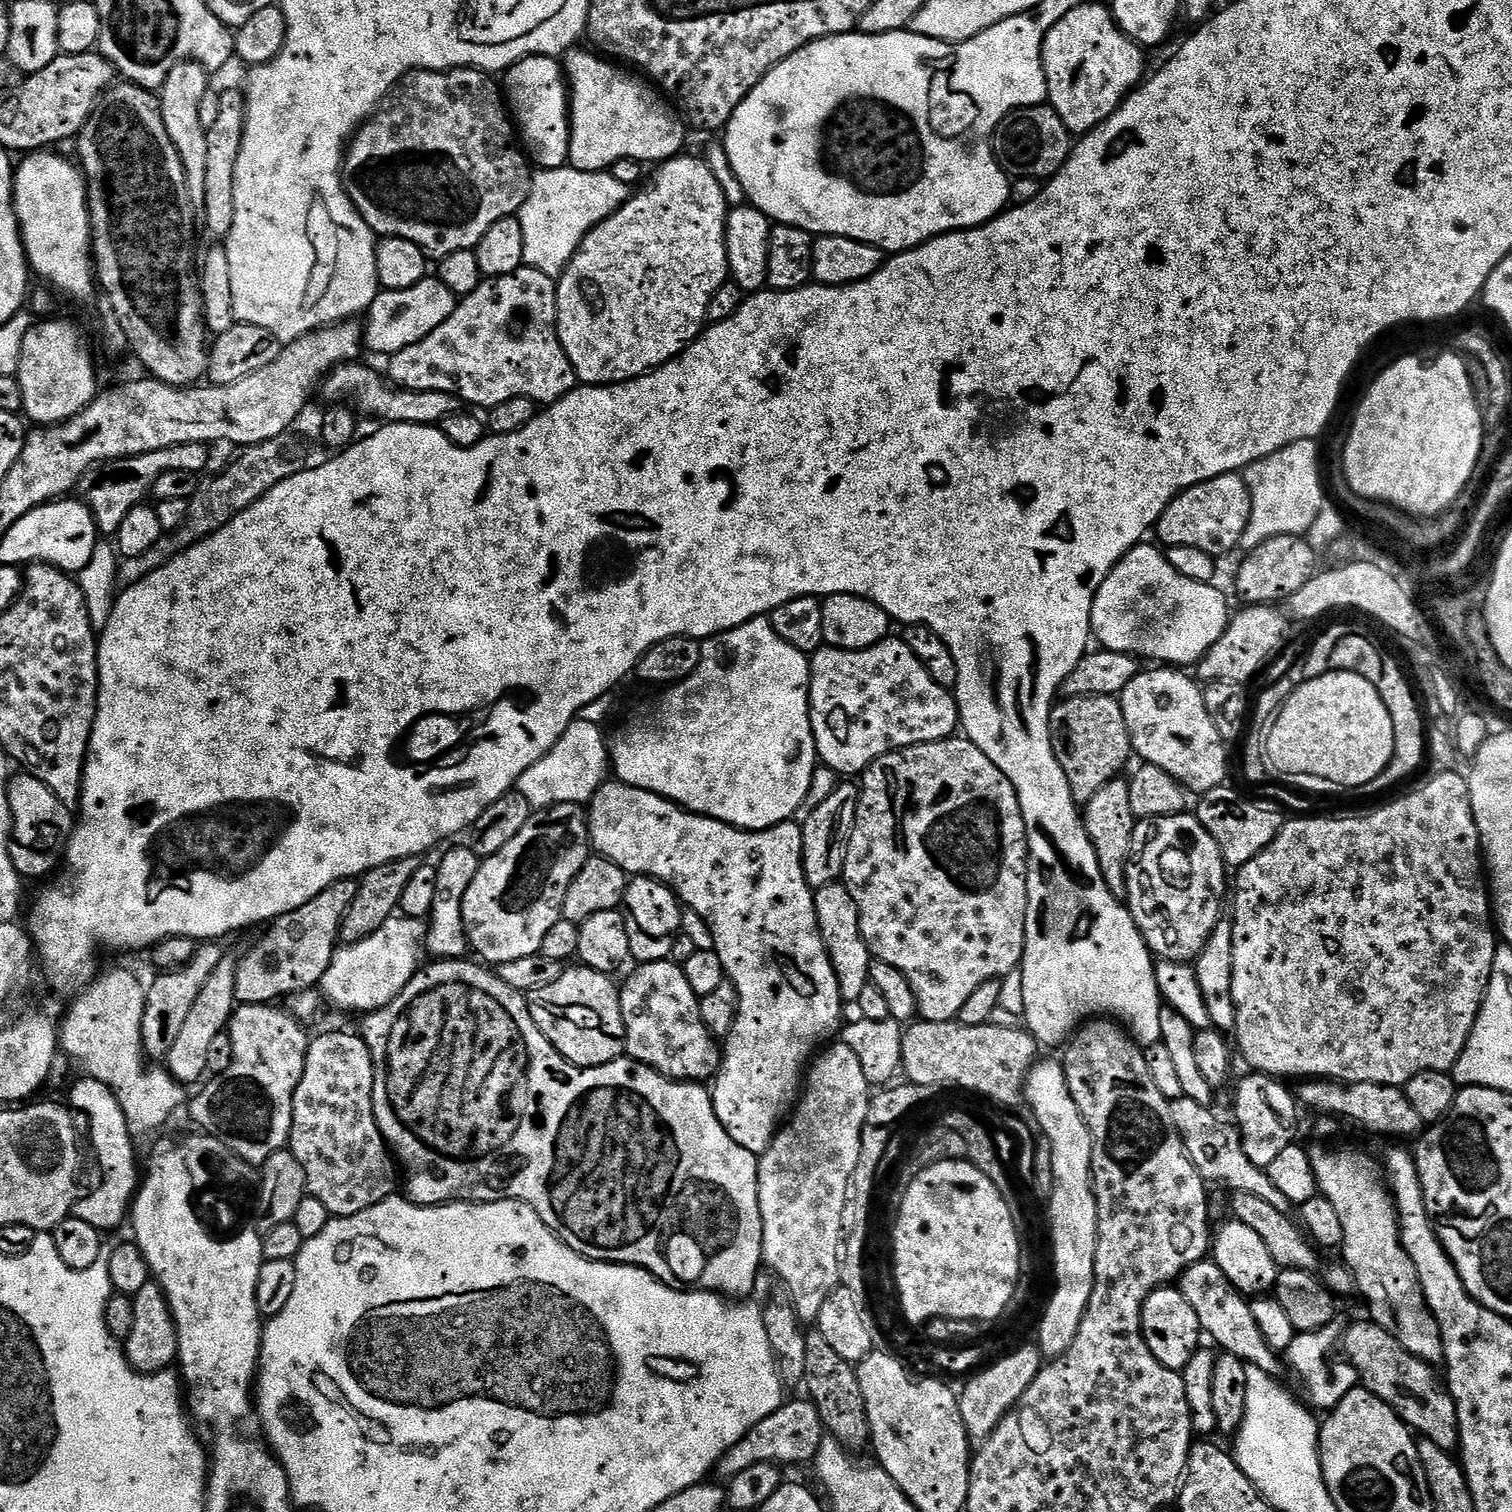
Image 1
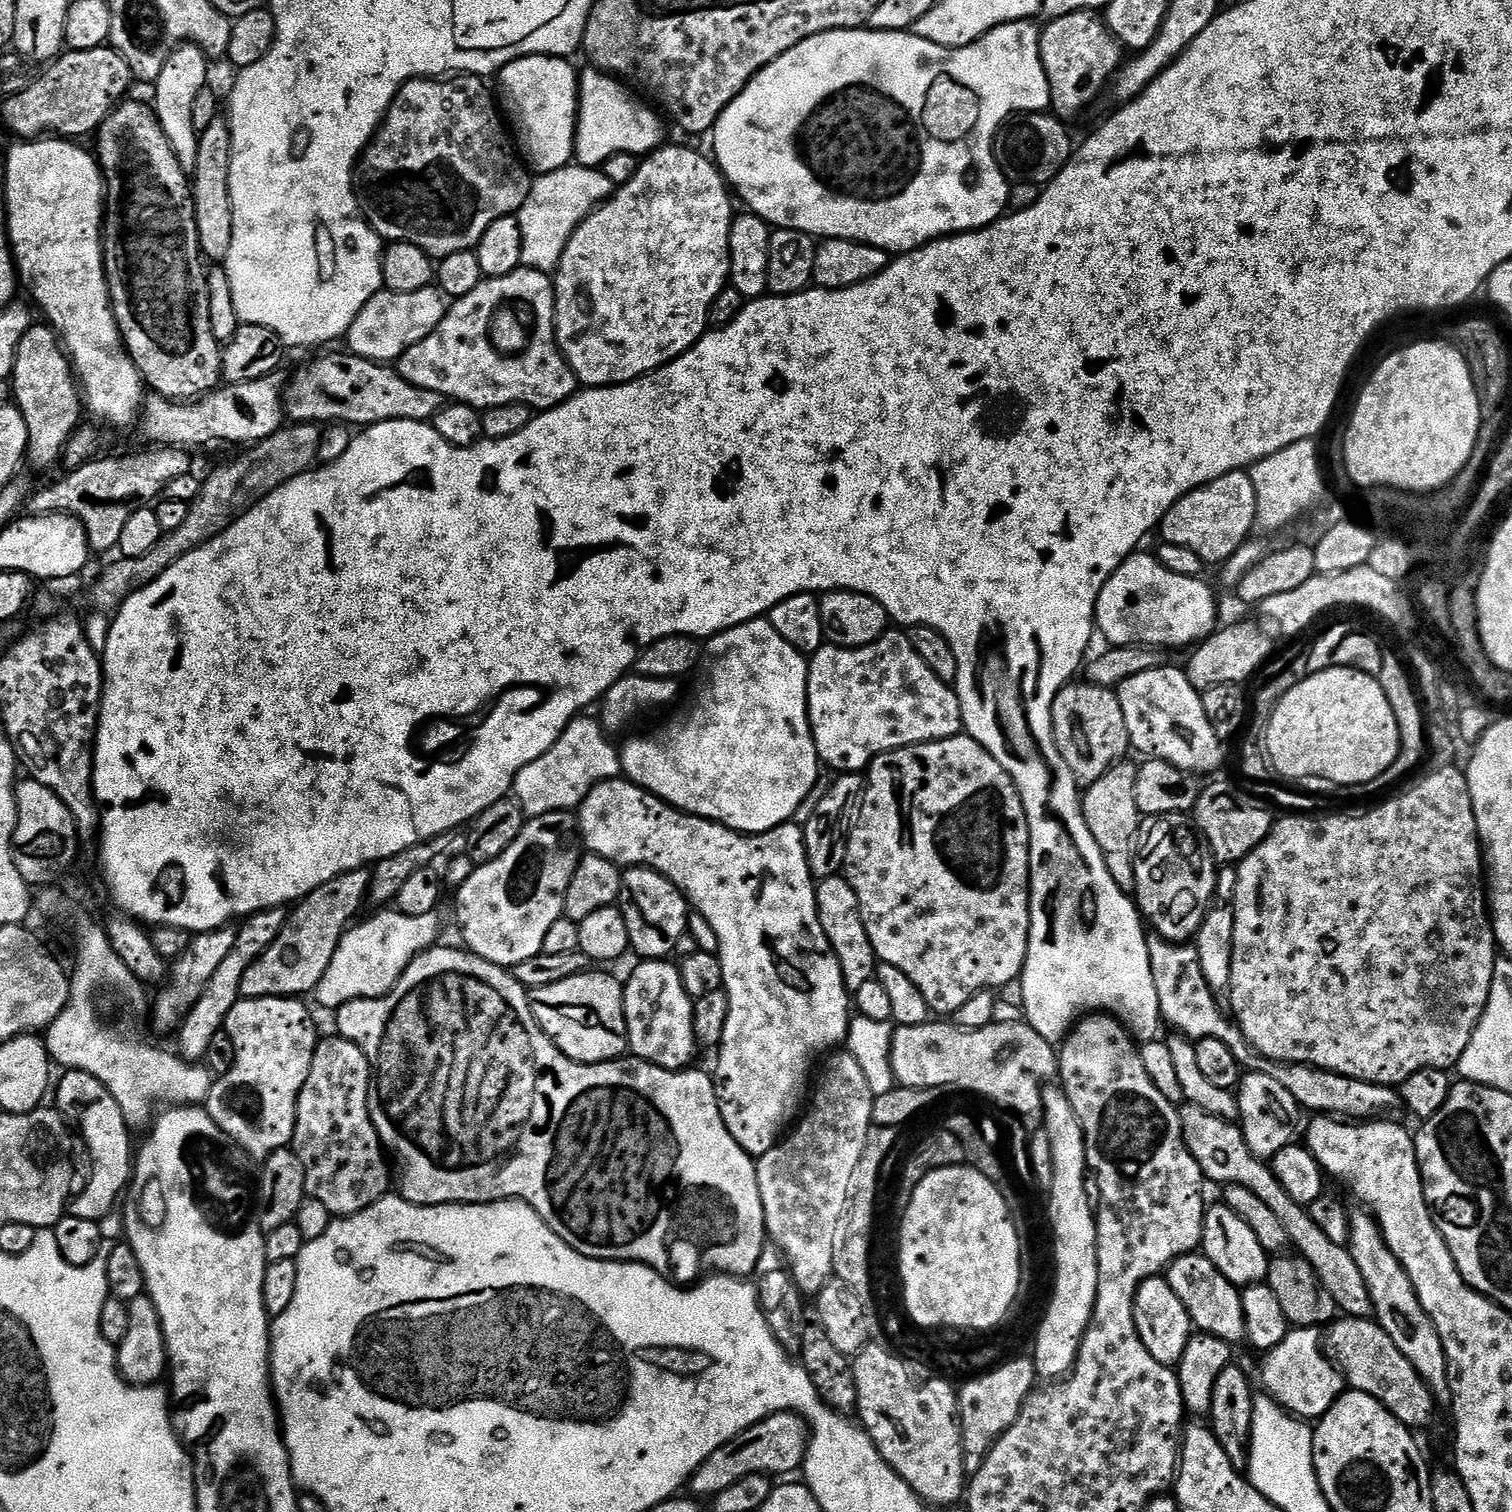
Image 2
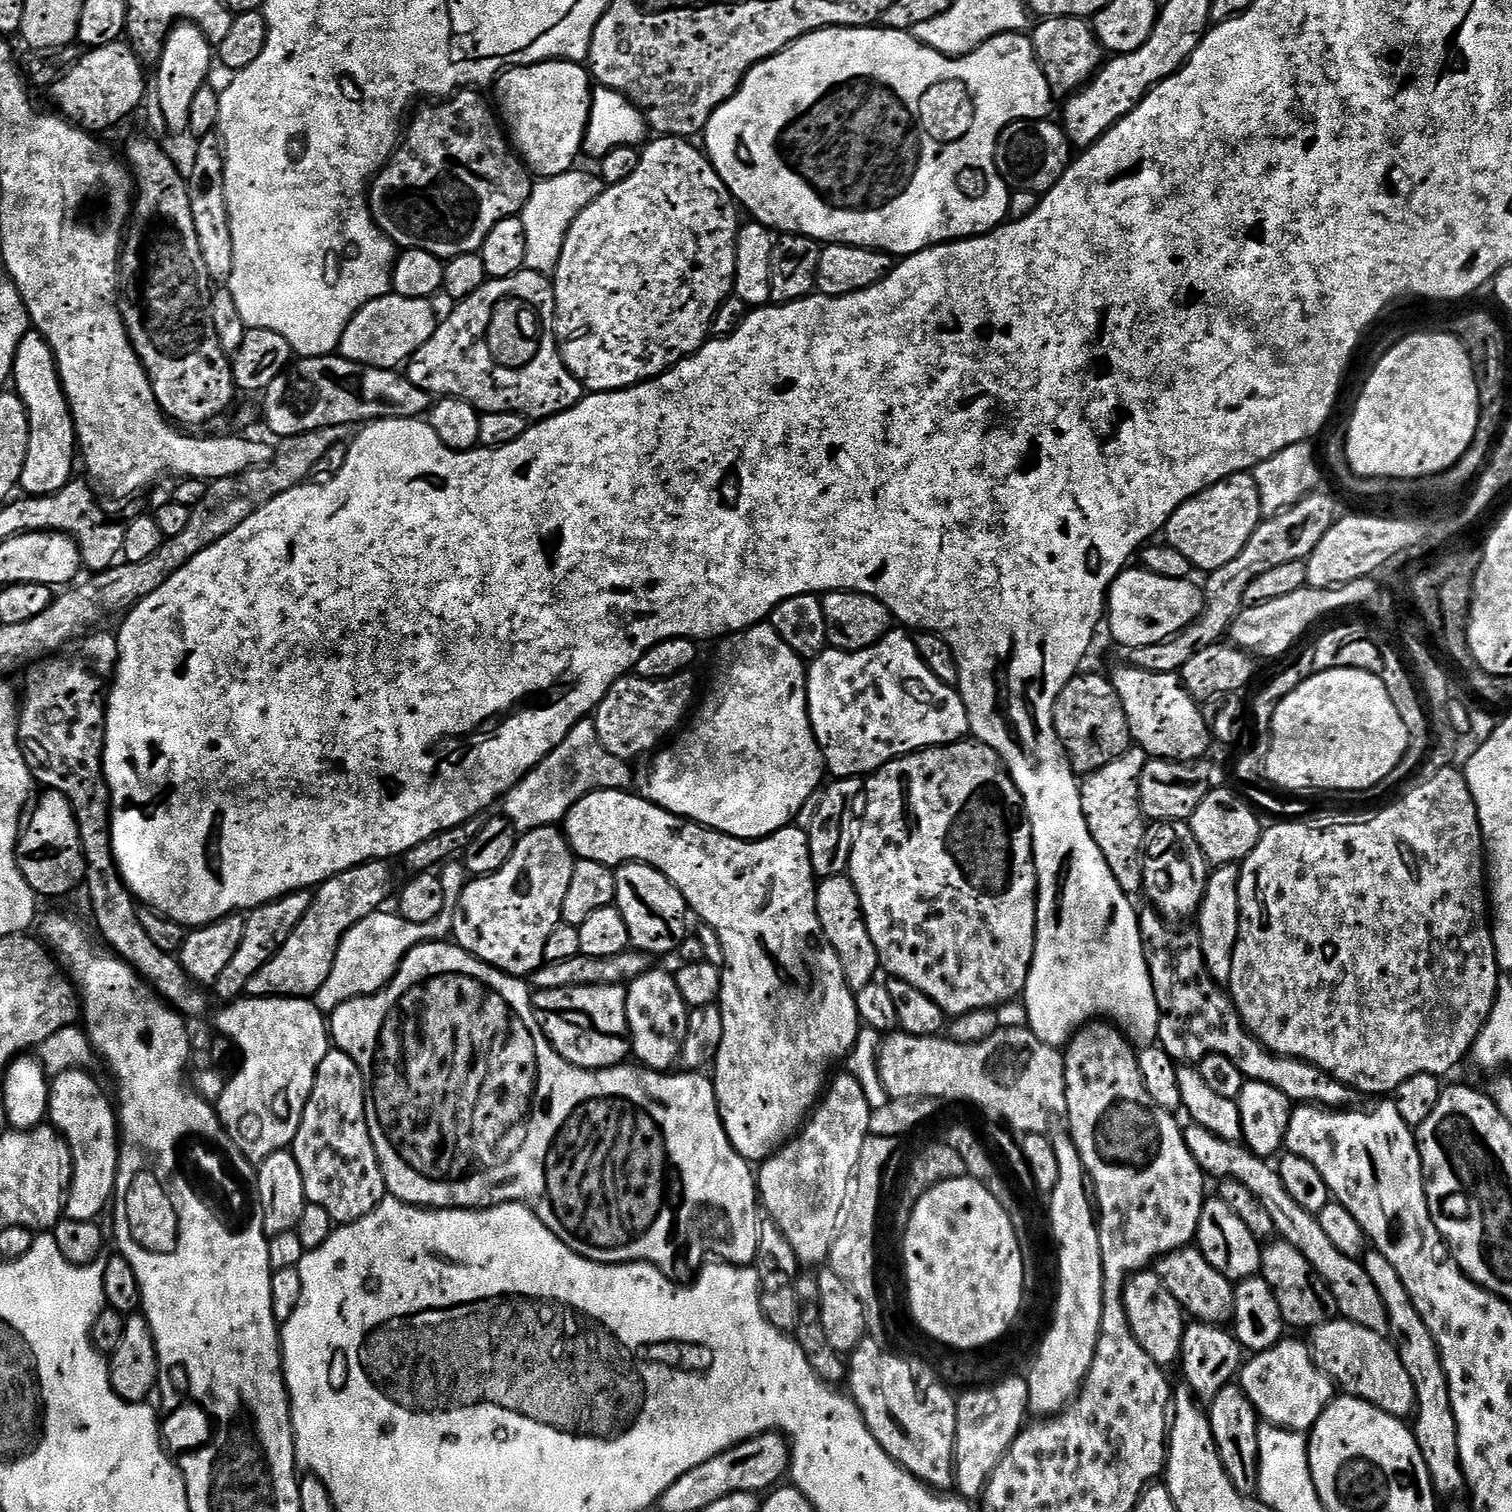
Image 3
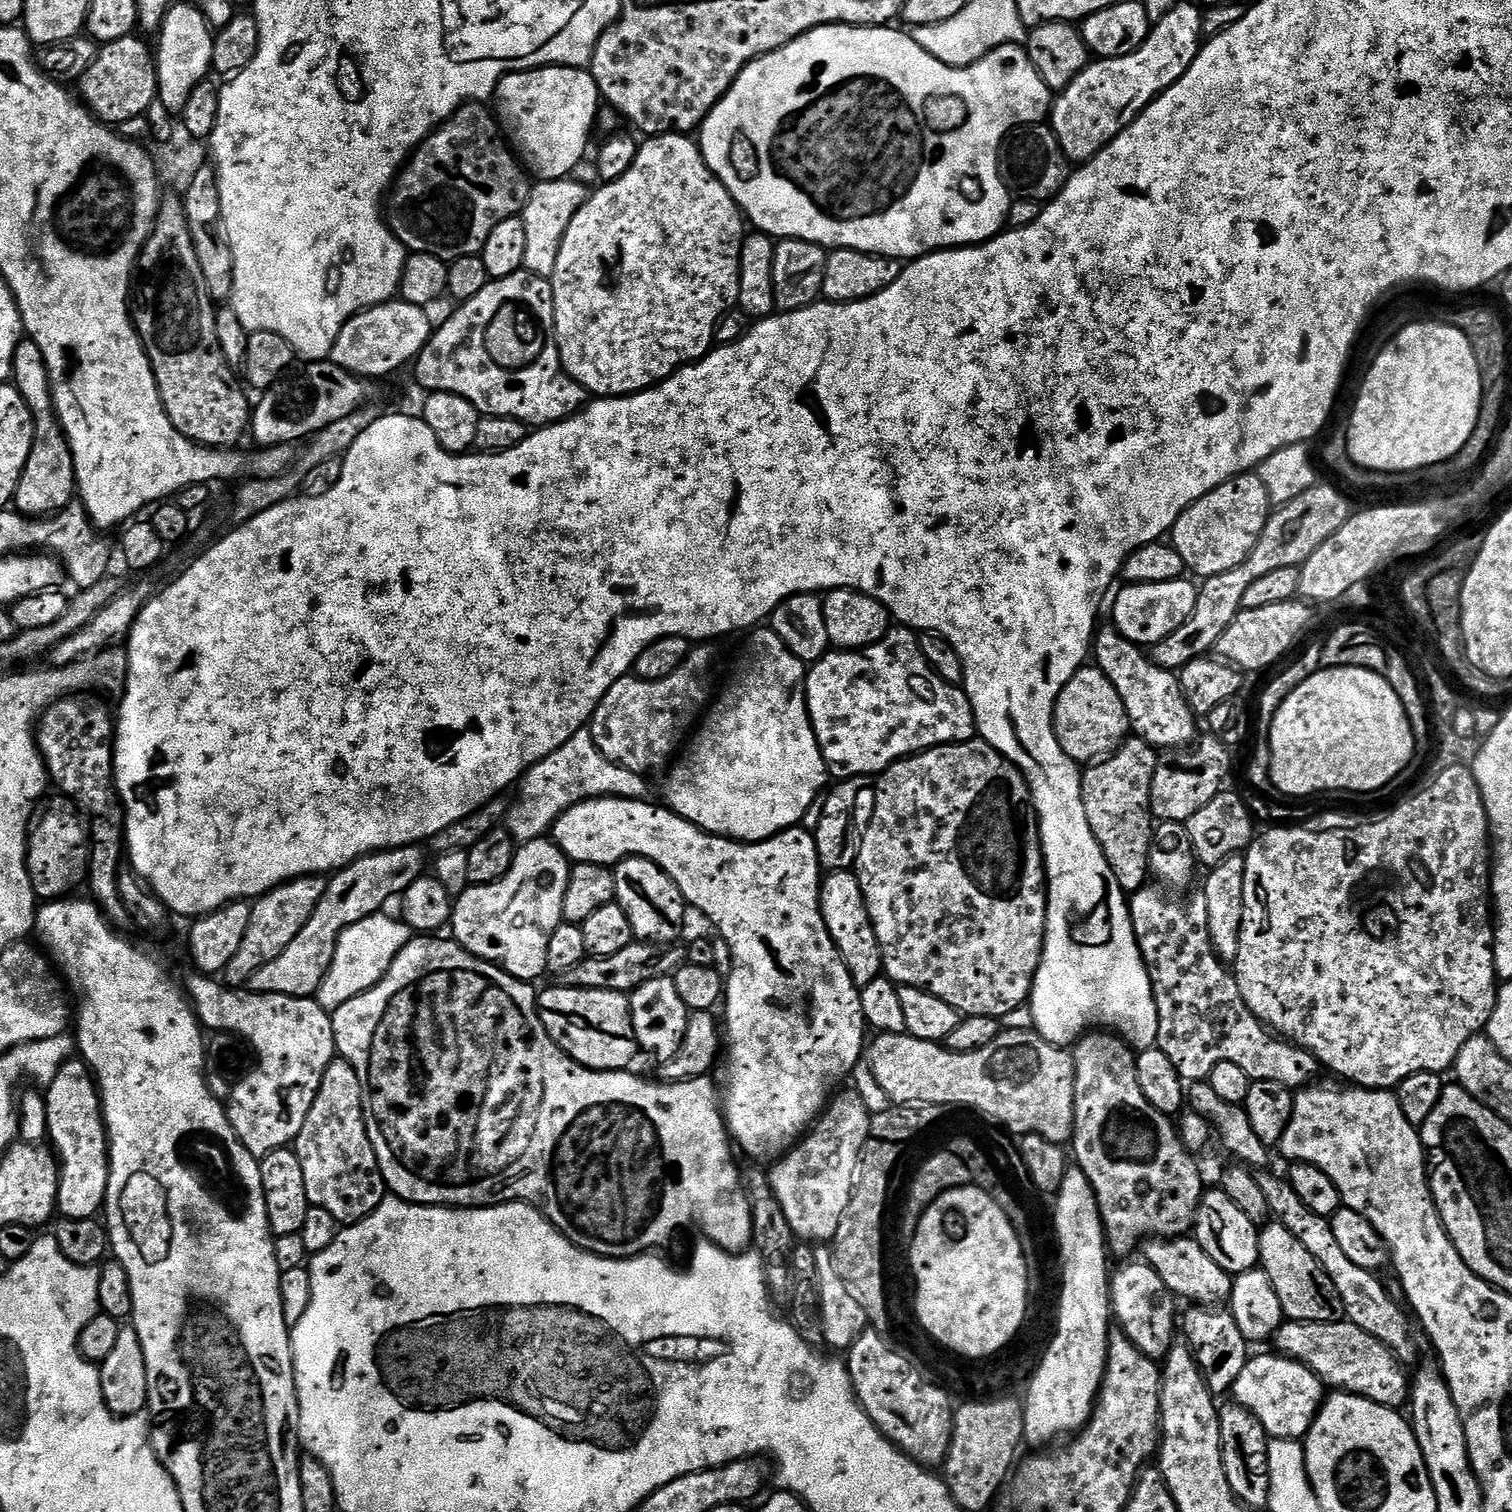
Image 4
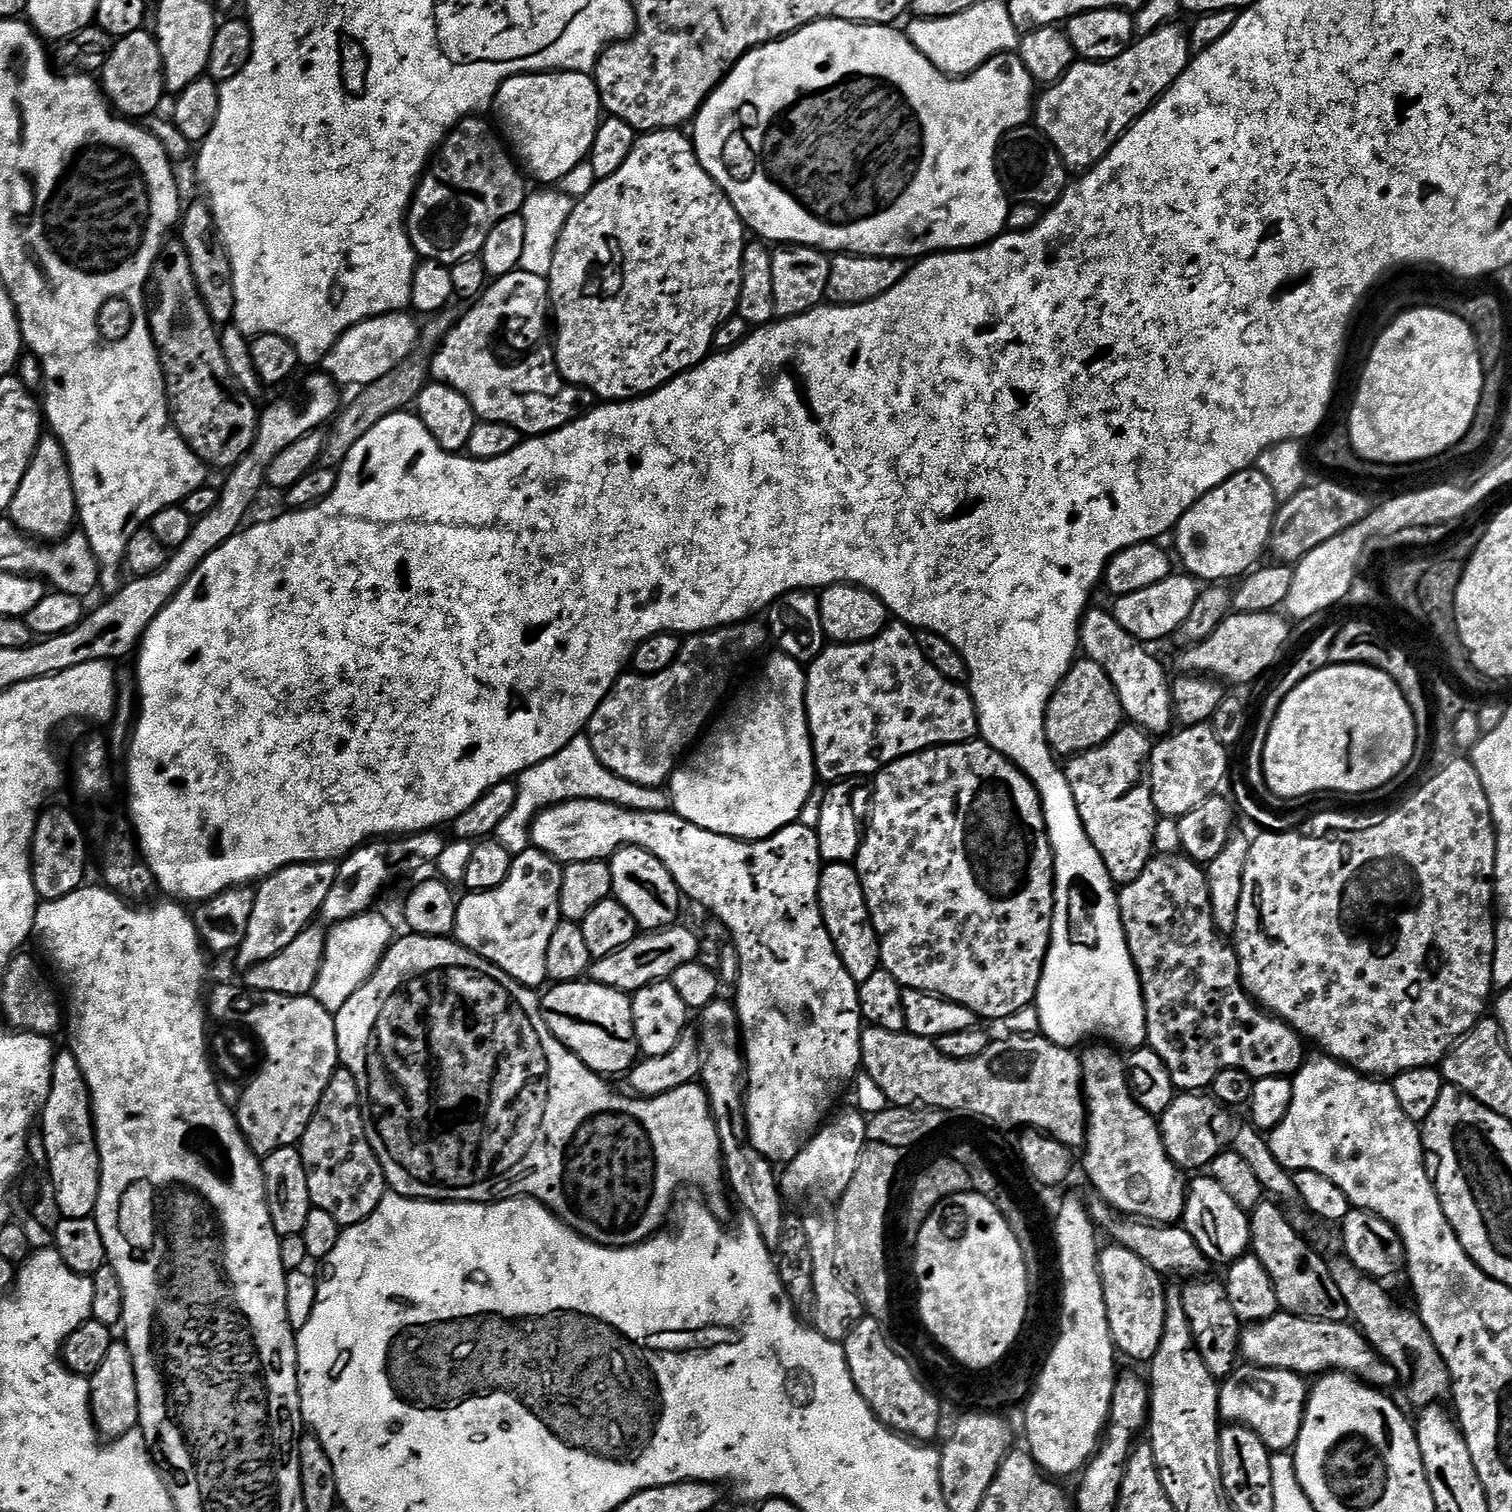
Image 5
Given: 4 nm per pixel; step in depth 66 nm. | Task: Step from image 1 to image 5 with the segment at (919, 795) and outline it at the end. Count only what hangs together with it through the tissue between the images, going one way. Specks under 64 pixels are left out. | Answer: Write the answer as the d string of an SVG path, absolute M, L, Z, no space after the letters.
M977 738L968 740L964 744L941 744L939 748L928 748L925 752L915 752L913 756L904 756L902 759L894 761L893 764L886 765L882 771L876 773L874 783L876 785L872 788L872 817L869 820L867 817L866 831L863 833L860 841L860 849L856 855L854 867L856 873L860 875L862 890L868 903L868 913L872 919L872 925L877 936L880 938L880 963L883 971L891 974L900 983L901 988L905 990L913 988L919 992L929 992L932 996L941 996L944 1000L966 1006L966 1010L973 1012L981 1021L996 1020L996 1022L1003 1022L1007 1016L1012 1016L1018 1010L1029 1007L1035 1001L1036 991L1042 978L1044 959L1048 953L1048 944L1052 940L1052 915L1054 914L1052 847L1048 841L1048 831L1046 830L1046 822L1044 821L1044 811L1040 805L1040 795L1037 794L1036 788L1032 785L1032 781L1012 761L1006 759L1001 752L990 747L983 738Z

